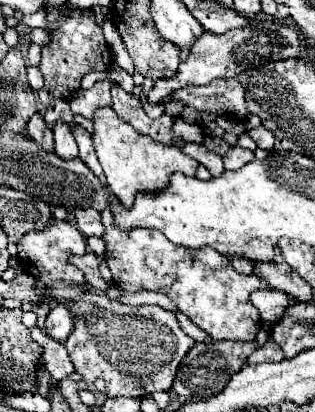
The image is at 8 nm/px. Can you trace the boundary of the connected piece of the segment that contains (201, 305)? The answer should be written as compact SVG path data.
M110 211L102 213L102 223L106 227L102 239L106 241L106 261L108 267L112 271L112 281L124 289L124 291L156 291L156 293L164 293L166 297L170 297L180 311L184 311L200 329L204 329L212 341L220 341L220 339L232 339L232 341L252 341L258 333L260 327L260 313L258 309L250 303L250 293L256 289L266 289L268 285L264 281L260 281L254 273L252 275L240 275L230 259L226 255L220 255L216 249L212 247L204 247L204 249L182 249L174 243L170 243L166 239L166 235L162 235L160 231L154 229L132 229L128 233L120 231L114 227L114 219Z

